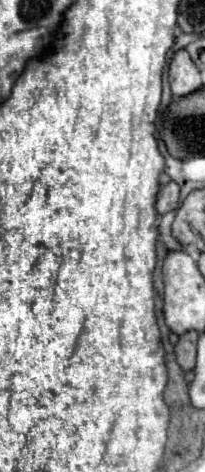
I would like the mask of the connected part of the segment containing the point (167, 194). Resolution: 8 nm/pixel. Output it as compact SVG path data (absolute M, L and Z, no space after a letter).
M170 181L168 185L164 185L158 193L158 201L156 201L156 209L160 215L172 211L178 207L178 201L180 201L180 185Z

